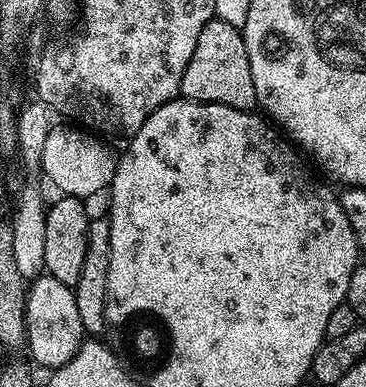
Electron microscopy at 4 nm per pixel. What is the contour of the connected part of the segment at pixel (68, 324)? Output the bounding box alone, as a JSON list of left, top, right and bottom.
[27,273,85,369]

